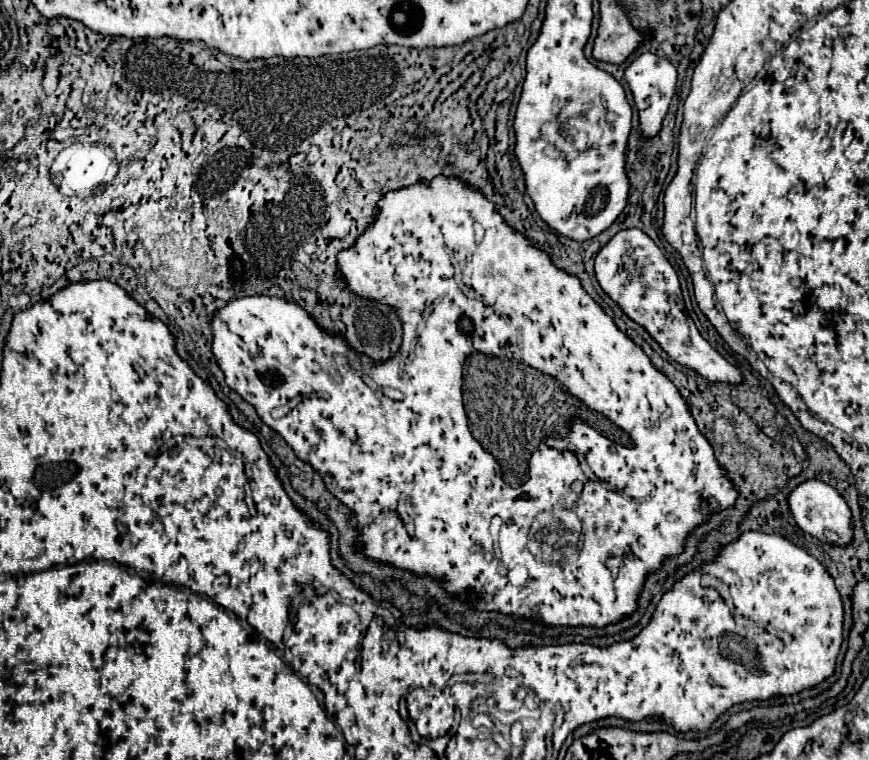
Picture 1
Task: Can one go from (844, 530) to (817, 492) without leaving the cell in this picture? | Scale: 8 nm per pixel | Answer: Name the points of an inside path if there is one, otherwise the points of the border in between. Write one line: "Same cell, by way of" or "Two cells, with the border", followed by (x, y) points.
Same cell, by way of (834, 508)

